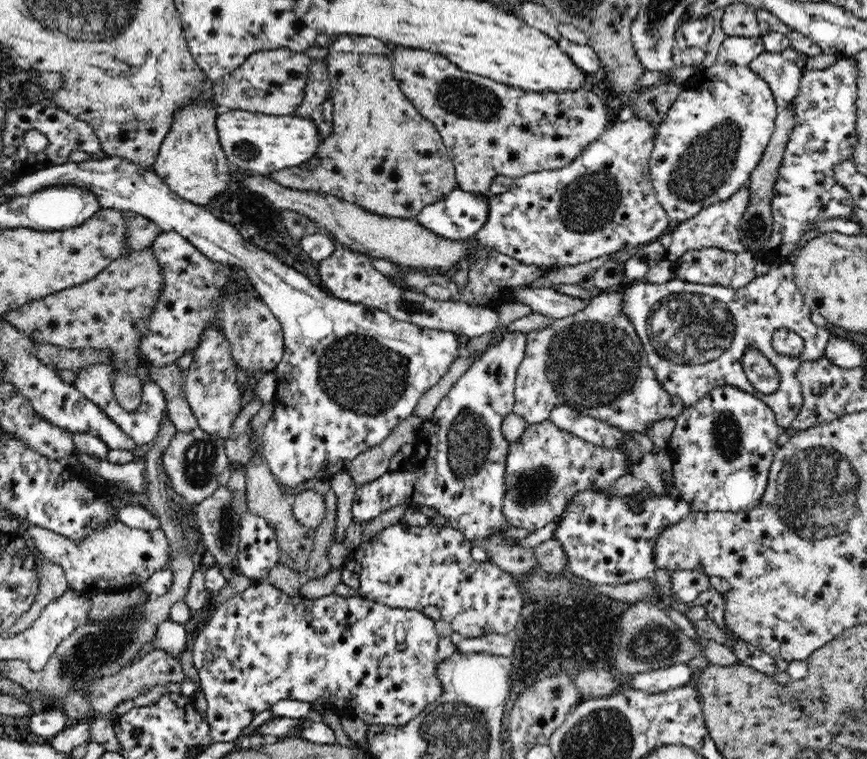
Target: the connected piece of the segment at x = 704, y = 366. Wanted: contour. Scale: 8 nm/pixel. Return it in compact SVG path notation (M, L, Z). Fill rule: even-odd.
M789 261L776 262L763 276L757 276L742 288L732 289L722 285L692 284L678 279L668 280L662 284L638 283L627 284L619 289L624 299L624 314L628 316L634 329L639 334L647 361L660 384L682 384L682 386L663 386L670 396L679 396L683 408L694 406L702 396L718 386L735 386L749 392L767 404L774 413L775 421L782 430L789 430L795 416L803 405L801 382L797 379L797 370L801 362L824 358L830 338L827 327L818 327L810 319L811 308L805 303L796 283L794 283L793 266ZM788 328L799 334L804 342L804 350L798 357L791 357L774 351L772 332ZM755 346L776 367L779 374L778 388L770 394L764 394L754 388L748 380L742 366L744 350Z

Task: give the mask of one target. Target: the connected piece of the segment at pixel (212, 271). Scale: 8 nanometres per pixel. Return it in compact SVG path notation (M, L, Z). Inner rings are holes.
M176 231L161 232L151 247L164 279L139 340L139 352L145 361L150 366L160 368L177 362L186 352L193 354L206 328L215 326L228 341L237 370L273 372L284 352L281 324L267 304L251 289L243 287L231 295L224 293L228 284L242 281L241 276L235 273L235 268L210 260ZM242 293L245 293L245 297L241 296Z

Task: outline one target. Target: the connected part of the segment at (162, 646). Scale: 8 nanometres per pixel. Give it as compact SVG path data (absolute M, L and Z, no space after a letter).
M166 620L158 626L148 650L163 650L174 658L180 658L182 652L191 646L191 640L184 626L171 620Z

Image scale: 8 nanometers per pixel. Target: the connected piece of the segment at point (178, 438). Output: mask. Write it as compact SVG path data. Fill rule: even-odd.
M196 425L191 431L177 431L162 452L162 468L176 494L190 504L200 505L218 490L218 476L229 465L224 438L206 433Z

